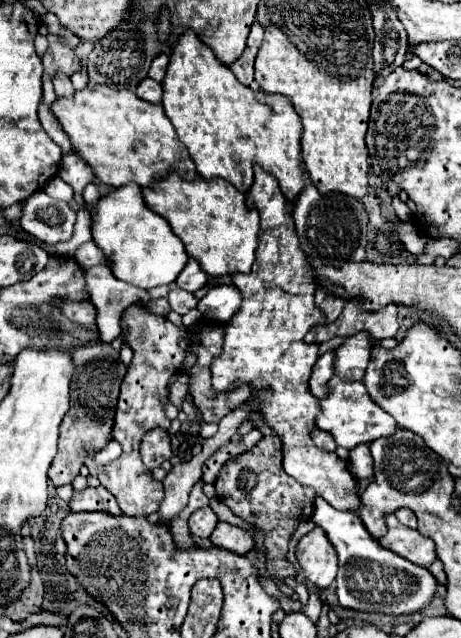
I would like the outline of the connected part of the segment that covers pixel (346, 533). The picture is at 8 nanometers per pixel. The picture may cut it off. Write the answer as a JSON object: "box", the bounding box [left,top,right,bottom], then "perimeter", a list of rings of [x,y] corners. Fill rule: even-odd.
{"box":[311,496,437,614],"perimeter":[[[315,496],[311,520],[325,530],[327,540],[337,552],[337,596],[343,608],[363,610],[363,612],[385,612],[385,614],[411,614],[427,606],[437,590],[437,580],[429,574],[427,568],[411,564],[409,560],[381,548],[377,540],[365,532],[365,526],[355,512],[341,512],[325,502],[321,496]]]}

